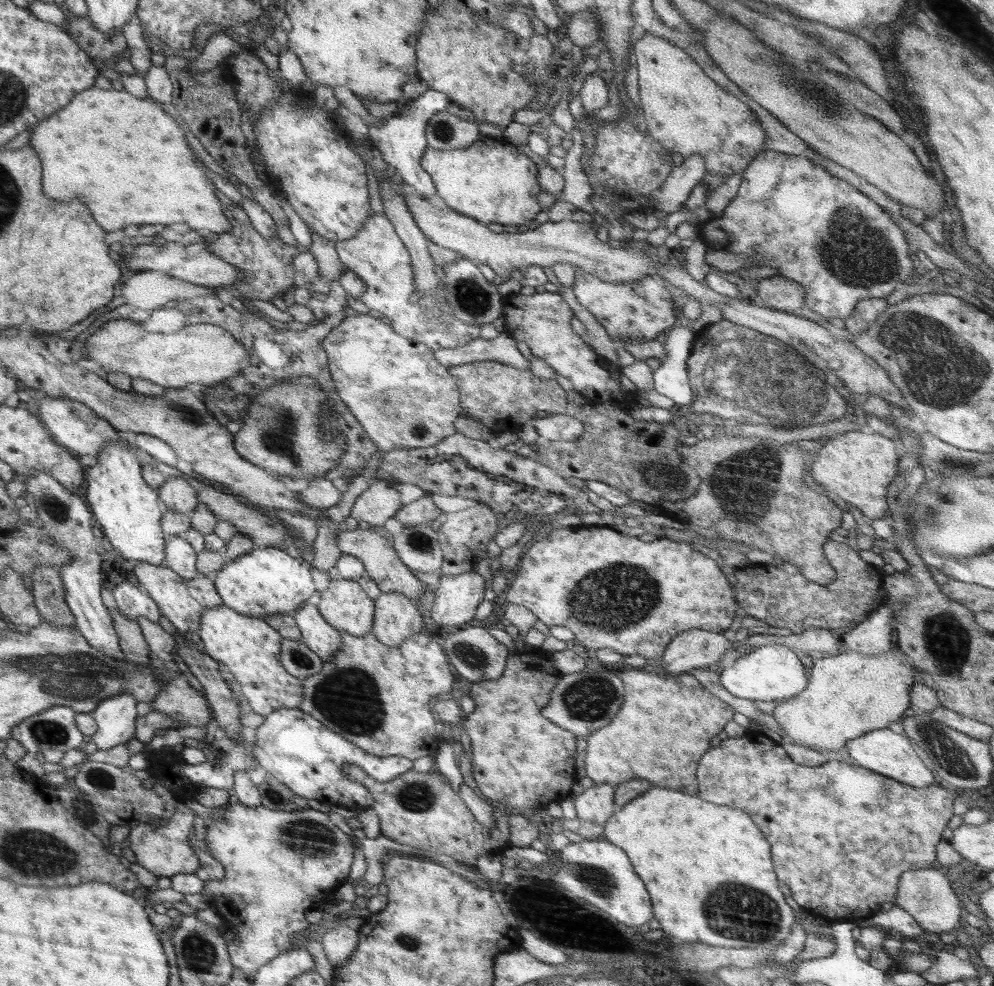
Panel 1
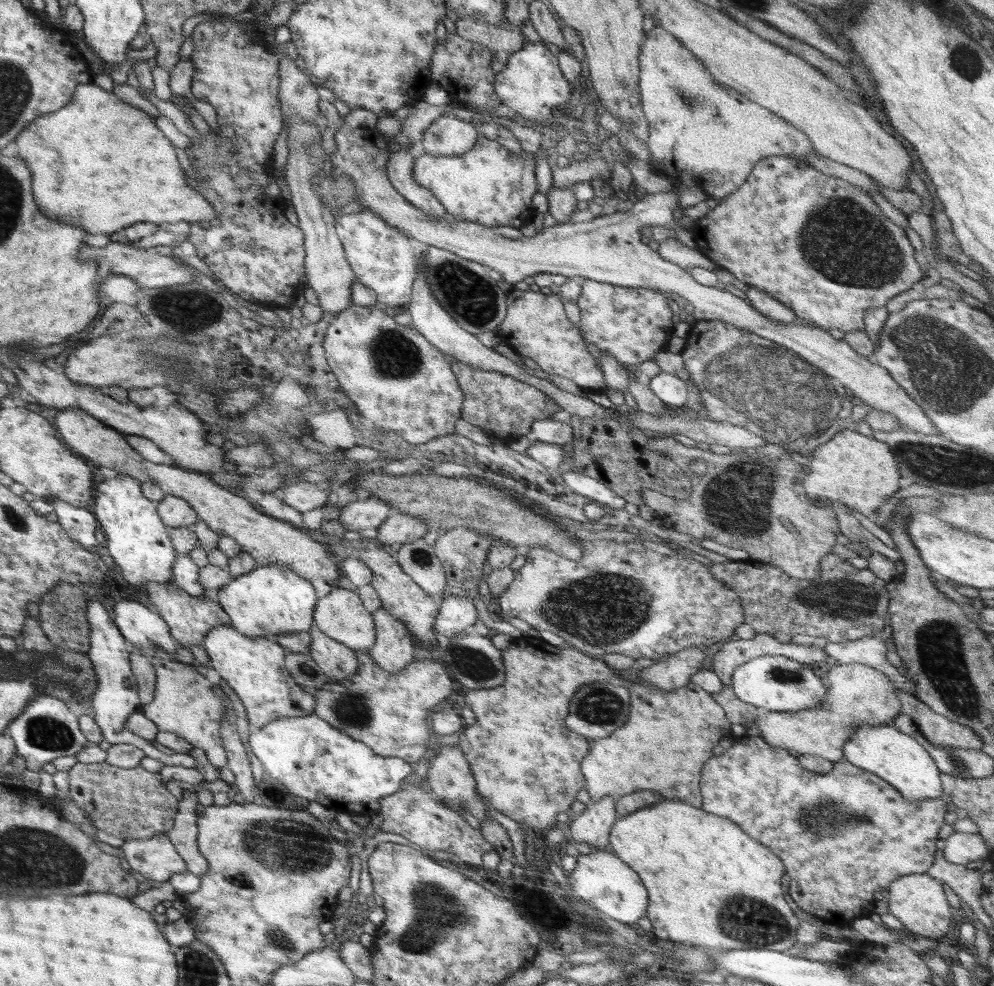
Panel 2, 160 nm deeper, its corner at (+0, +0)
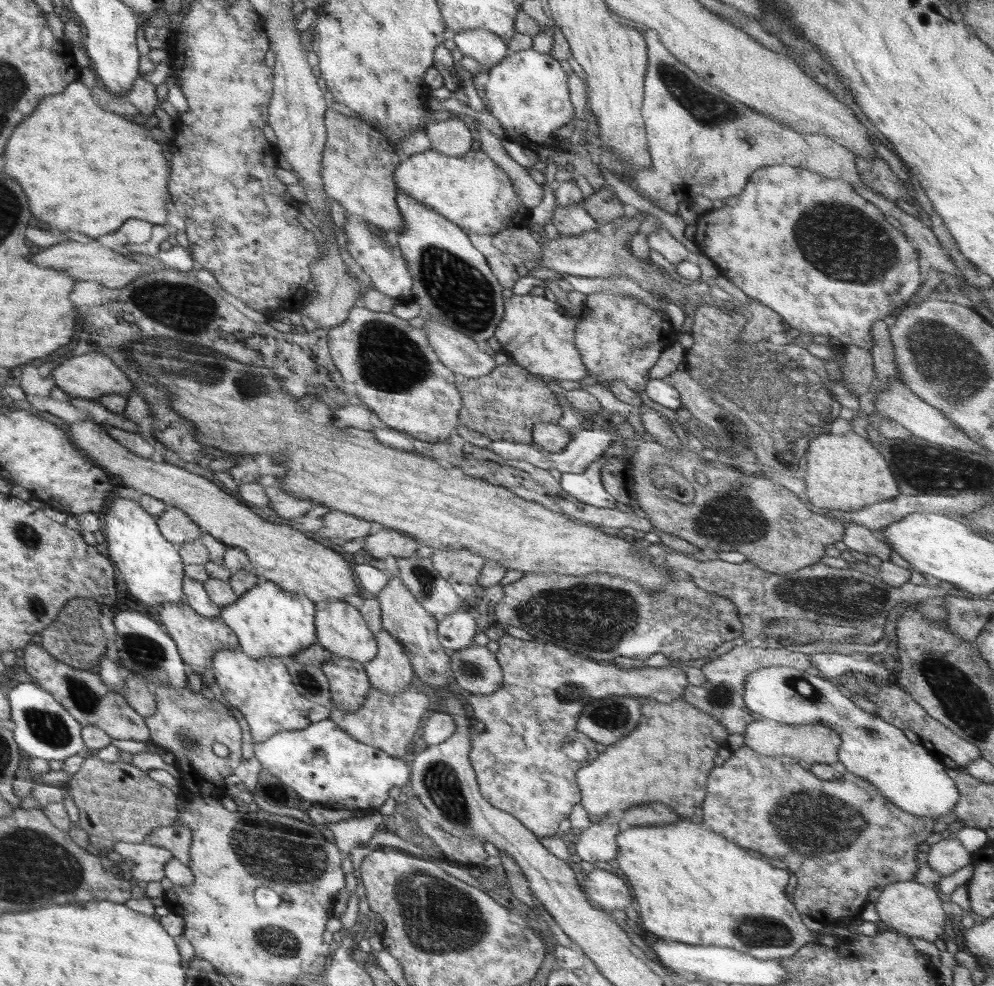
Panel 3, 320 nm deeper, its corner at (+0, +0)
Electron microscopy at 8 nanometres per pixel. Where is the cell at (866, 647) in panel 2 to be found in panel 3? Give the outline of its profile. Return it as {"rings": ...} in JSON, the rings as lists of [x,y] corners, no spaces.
{"rings":[[[818,653],[809,655],[809,662],[820,670],[820,674],[826,679],[845,683],[849,680],[851,673],[861,672],[879,678],[892,678],[894,674],[871,659],[871,655],[851,653]]]}

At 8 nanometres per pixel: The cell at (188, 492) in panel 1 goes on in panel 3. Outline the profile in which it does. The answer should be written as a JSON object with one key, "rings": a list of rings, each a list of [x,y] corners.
{"rings":[[[168,507],[157,519],[162,536],[167,537],[172,544],[180,546],[185,542],[201,539],[204,533],[183,510],[176,507]]]}

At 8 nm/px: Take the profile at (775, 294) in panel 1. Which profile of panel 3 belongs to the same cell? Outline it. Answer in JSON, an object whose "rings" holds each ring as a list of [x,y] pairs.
{"rings":[[[751,296],[748,302],[747,307],[752,314],[752,318],[745,324],[740,341],[744,341],[744,343],[769,341],[770,334],[784,332],[782,325],[784,320],[777,312]]]}

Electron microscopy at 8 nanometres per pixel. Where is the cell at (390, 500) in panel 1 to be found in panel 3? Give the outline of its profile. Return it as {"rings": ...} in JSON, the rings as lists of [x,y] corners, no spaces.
{"rings":[[[332,510],[324,517],[322,529],[314,531],[316,536],[334,540],[342,538],[344,542],[357,540],[360,536],[368,536],[382,530],[382,525],[373,520],[364,520],[350,513]]]}

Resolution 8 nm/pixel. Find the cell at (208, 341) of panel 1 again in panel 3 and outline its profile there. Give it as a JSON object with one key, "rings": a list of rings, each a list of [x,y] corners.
{"rings":[[[84,354],[84,356],[74,356],[70,360],[65,360],[52,372],[55,386],[62,388],[64,393],[72,394],[72,397],[97,400],[109,393],[120,393],[125,395],[133,390],[132,380],[116,366],[115,362],[110,362],[110,358],[102,354]]]}

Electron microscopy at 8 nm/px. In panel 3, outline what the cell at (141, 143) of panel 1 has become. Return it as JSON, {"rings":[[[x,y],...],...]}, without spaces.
{"rings":[[[76,81],[62,92],[60,95],[52,95],[48,100],[40,102],[40,112],[36,112],[36,116],[32,116],[32,120],[24,120],[24,124],[20,124],[20,128],[16,128],[16,136],[12,136],[12,144],[8,144],[8,152],[4,152],[4,172],[8,172],[10,176],[16,176],[16,180],[20,180],[20,184],[24,184],[24,188],[28,188],[28,196],[32,196],[32,212],[36,212],[36,218],[42,222],[48,222],[50,226],[58,228],[58,230],[83,232],[86,236],[98,239],[104,234],[115,232],[122,226],[124,220],[128,218],[140,218],[152,224],[164,224],[166,222],[166,206],[168,206],[168,164],[166,158],[162,154],[162,148],[150,138],[150,132],[142,128],[142,124],[132,124],[128,120],[124,120],[122,115],[114,114],[104,110],[91,95],[91,90],[81,81]]]}

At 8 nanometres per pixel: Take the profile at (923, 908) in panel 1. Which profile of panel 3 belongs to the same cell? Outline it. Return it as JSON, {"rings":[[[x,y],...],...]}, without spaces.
{"rings":[[[912,880],[890,884],[879,890],[875,909],[880,916],[880,920],[886,926],[894,928],[906,937],[916,936],[916,938],[923,938],[928,942],[934,943],[938,938],[943,938],[948,909],[938,897],[939,890],[937,887],[927,888],[925,884],[916,883]]]}

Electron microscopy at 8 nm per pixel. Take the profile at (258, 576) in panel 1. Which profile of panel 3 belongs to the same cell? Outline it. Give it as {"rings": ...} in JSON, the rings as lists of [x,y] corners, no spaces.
{"rings":[[[259,577],[257,586],[245,592],[234,604],[224,606],[220,619],[233,629],[244,653],[255,658],[280,656],[291,659],[301,650],[314,644],[314,601],[280,588],[275,581]]]}

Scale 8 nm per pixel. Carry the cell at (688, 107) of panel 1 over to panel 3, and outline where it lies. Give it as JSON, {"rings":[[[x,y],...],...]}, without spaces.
{"rings":[[[642,31],[647,44],[647,71],[644,79],[641,115],[647,132],[647,145],[652,159],[651,168],[640,170],[635,177],[636,186],[649,194],[662,210],[678,215],[678,205],[694,203],[696,196],[722,200],[740,194],[750,175],[758,168],[774,164],[798,166],[826,178],[863,184],[859,177],[852,151],[824,135],[798,132],[755,108],[733,99],[712,86],[684,63],[681,63],[661,42],[656,31]]]}

